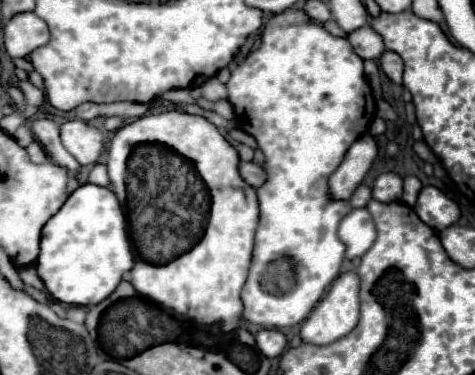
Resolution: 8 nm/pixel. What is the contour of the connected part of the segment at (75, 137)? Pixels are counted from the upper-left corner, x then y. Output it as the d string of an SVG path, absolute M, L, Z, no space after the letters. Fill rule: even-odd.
M73 119L61 127L61 141L65 149L81 163L95 165L103 151L103 135L91 123Z

